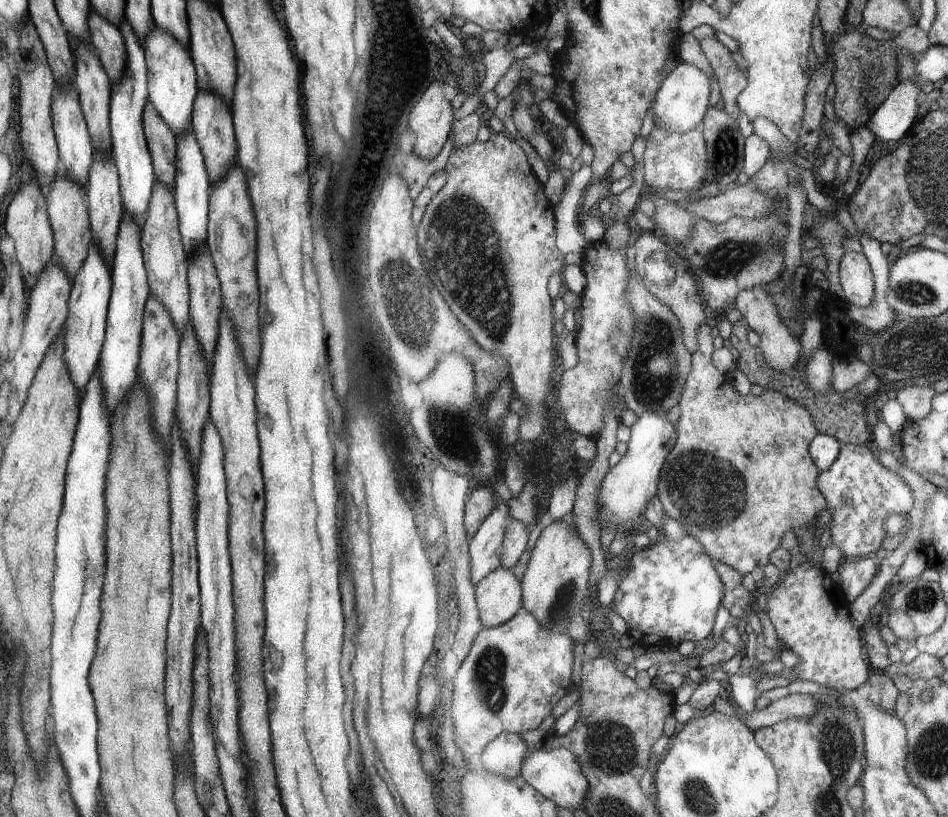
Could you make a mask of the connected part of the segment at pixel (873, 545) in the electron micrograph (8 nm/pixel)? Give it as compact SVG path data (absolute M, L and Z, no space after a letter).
M851 443L842 444L829 468L818 474L817 483L818 489L826 499L826 510L831 513L830 539L840 548L843 558L859 560L869 552L875 553L883 536L882 524L885 523L886 516L889 513L907 514L907 508L913 500L905 481L889 469L885 470L863 443L859 446L853 446Z

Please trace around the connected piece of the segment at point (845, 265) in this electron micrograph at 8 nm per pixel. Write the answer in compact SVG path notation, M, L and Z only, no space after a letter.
M844 251L838 262L838 275L843 291L843 301L866 307L874 296L873 270L866 256L854 251Z

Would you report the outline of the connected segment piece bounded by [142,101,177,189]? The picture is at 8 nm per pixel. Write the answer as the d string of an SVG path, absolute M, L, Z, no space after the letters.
M146 101L142 108L142 129L152 156L155 179L172 189L176 169L174 163L174 156L177 154L176 138L149 101Z

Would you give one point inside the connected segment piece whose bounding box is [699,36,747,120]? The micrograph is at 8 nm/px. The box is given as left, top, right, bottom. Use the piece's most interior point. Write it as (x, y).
(731, 83)

